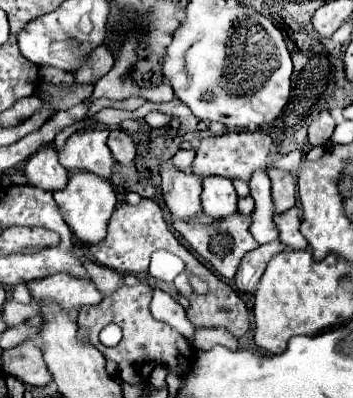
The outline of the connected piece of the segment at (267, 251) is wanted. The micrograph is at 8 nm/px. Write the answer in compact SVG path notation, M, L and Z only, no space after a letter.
M273 241L273 243L257 247L255 251L249 251L243 257L239 273L237 273L237 279L235 279L237 289L253 293L257 289L259 279L261 279L265 267L267 267L267 263L271 261L271 257L277 255L277 253L281 253L283 249L285 249L285 245L281 241Z

